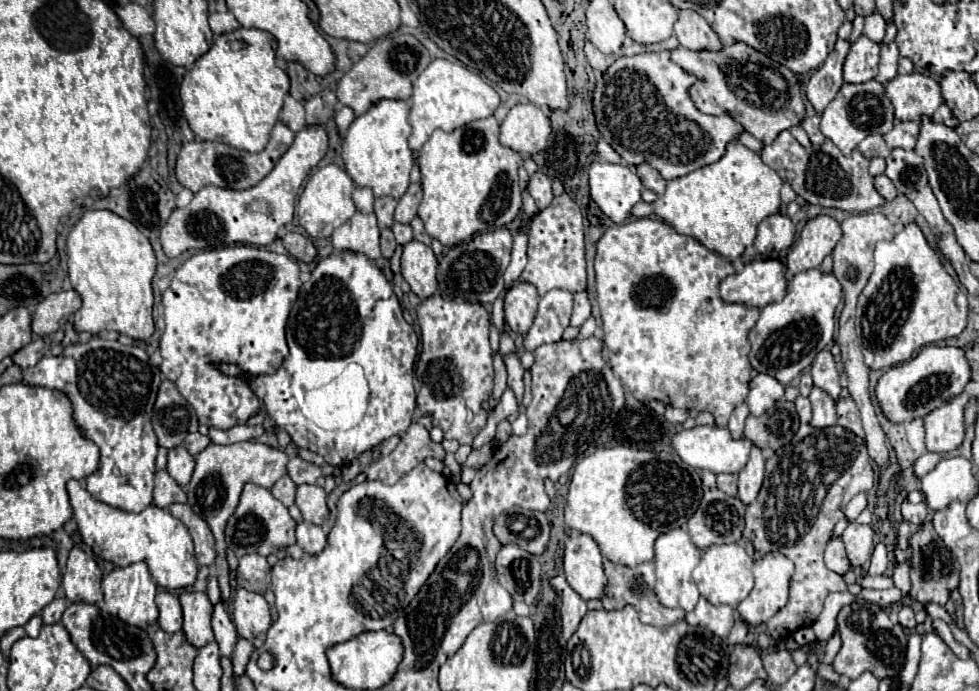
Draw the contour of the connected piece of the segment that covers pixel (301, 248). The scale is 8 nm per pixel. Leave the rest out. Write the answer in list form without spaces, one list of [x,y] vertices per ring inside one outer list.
[[[286,233],[282,237],[284,241],[284,247],[288,249],[288,253],[292,257],[296,257],[298,261],[304,261],[304,263],[310,263],[316,259],[318,255],[318,249],[312,245],[312,241],[300,233]]]

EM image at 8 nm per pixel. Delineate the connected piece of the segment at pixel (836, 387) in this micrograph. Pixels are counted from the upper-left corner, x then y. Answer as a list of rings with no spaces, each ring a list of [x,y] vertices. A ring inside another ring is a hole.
[[[822,349],[816,355],[810,373],[814,377],[814,385],[820,387],[822,391],[826,391],[834,401],[838,401],[842,387],[838,383],[838,371],[836,371],[836,365],[834,365],[834,357],[828,349]]]

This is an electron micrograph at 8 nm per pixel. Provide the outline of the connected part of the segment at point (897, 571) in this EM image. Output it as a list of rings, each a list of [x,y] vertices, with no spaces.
[[[902,563],[902,565],[894,565],[892,569],[892,579],[896,583],[896,587],[906,595],[910,591],[910,573],[908,573],[908,567]]]

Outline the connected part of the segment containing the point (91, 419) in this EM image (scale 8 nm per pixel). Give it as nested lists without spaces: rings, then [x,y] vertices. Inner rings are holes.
[[[92,337],[88,343],[76,343],[62,351],[60,357],[42,357],[38,365],[24,371],[24,383],[26,385],[40,385],[40,387],[52,387],[64,391],[72,405],[74,405],[74,419],[76,425],[82,429],[82,433],[94,441],[100,447],[100,459],[102,467],[86,477],[86,489],[94,499],[104,501],[112,507],[124,509],[124,511],[142,511],[153,501],[154,477],[156,467],[156,435],[152,431],[150,415],[156,401],[158,385],[160,385],[160,371],[150,363],[150,357],[144,349],[136,345],[122,345],[118,341],[104,341],[100,337]],[[112,467],[120,467],[120,477],[112,473]]]

